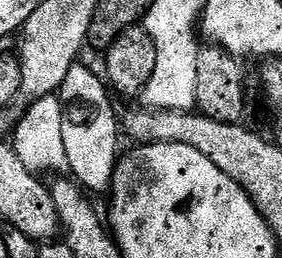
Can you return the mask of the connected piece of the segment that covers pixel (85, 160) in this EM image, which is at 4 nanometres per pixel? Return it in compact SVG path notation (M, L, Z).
M75 63L68 71L60 90L62 102L62 134L64 135L64 155L73 180L91 194L105 194L114 183L114 169L118 166L118 133L120 137L120 117L114 114L110 102L111 90L101 76L98 77L83 63Z

